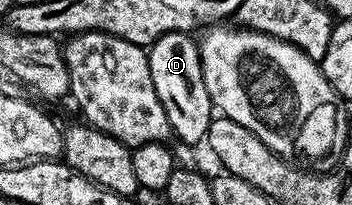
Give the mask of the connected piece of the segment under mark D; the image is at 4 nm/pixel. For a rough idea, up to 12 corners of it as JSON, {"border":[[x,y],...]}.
{"border":[[167,33],[147,51],[170,132],[208,136],[215,108],[198,40]]}

